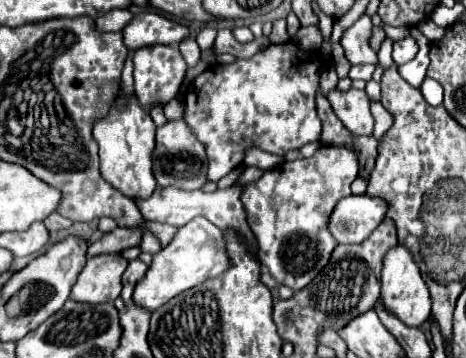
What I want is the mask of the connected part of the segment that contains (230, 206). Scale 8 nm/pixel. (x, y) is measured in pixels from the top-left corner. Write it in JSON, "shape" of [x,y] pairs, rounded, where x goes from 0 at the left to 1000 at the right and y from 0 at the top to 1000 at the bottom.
{"shape":[[[502,517],[489,528],[468,528],[459,539],[438,539],[438,534],[386,534],[378,522],[335,522],[335,534],[318,556],[288,556],[296,573],[300,595],[318,617],[343,617],[343,623],[365,623],[373,634],[391,634],[408,623],[416,606],[438,601],[446,617],[455,617],[472,640],[502,640],[506,656],[519,662],[519,673],[532,684],[536,707],[554,707],[549,668],[532,634],[528,601],[524,601],[524,573],[515,567],[515,534],[524,517]]]}

